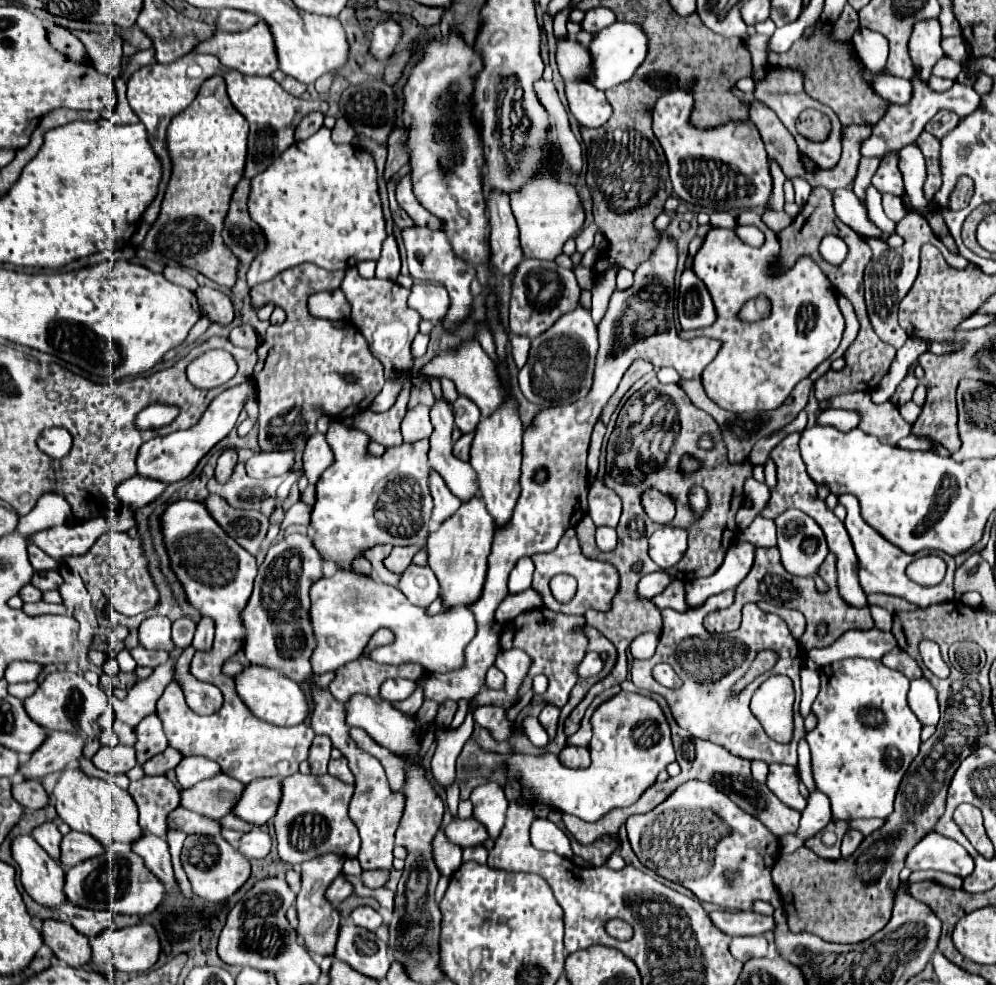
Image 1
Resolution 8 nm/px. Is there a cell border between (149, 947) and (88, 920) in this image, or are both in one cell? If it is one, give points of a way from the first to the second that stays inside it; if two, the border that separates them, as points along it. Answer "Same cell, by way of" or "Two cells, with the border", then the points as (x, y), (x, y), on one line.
Two cells, with the border (95, 937), (99, 935), (99, 933), (102, 933), (107, 929), (120, 929), (123, 927), (136, 925), (141, 921)

